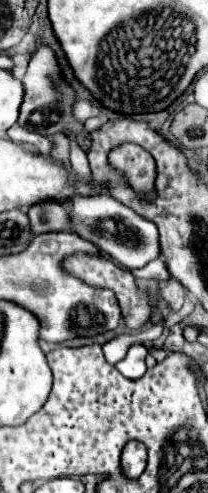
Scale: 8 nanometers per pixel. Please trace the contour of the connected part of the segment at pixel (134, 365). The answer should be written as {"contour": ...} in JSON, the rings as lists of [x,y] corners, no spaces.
{"contour":[[[133,344],[133,346],[129,346],[125,358],[115,364],[115,368],[127,378],[141,378],[147,370],[147,366],[145,366],[147,354],[149,354],[149,350],[145,344]]]}

